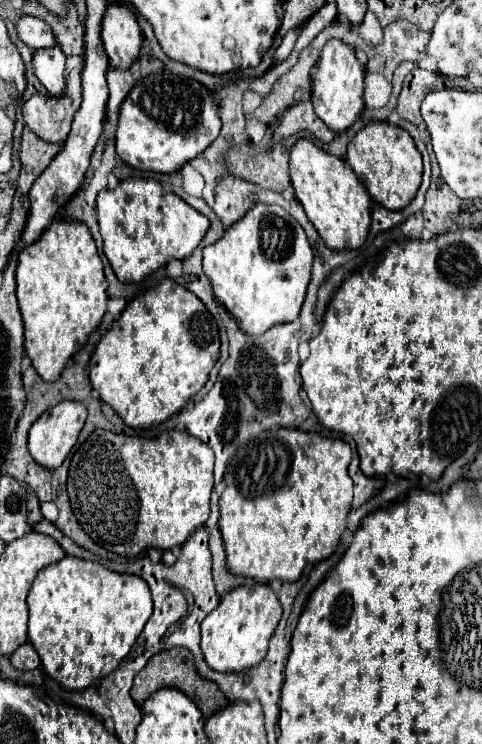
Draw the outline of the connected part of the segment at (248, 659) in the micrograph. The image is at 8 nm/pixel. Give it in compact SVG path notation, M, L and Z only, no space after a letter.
M269 584L239 586L227 592L219 606L201 622L201 652L205 662L219 672L241 672L257 666L267 656L269 638L281 618L281 604Z

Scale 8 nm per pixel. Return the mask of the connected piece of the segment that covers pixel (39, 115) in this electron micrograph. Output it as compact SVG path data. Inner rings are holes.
M33 96L23 106L25 124L45 142L63 144L67 140L73 114L73 100L65 96Z

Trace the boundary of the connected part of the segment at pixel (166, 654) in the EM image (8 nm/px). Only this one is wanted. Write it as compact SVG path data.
M169 648L169 650L163 650L159 654L155 654L147 662L147 666L135 676L135 684L131 688L131 696L133 696L135 704L141 706L153 692L157 692L161 688L167 688L167 686L179 688L181 692L185 692L197 704L197 708L203 712L205 718L213 716L215 712L223 710L229 704L229 700L223 696L223 692L217 688L217 684L213 684L213 682L209 682L209 680L205 680L205 678L201 678L197 674L197 670L193 666L193 656L185 648Z

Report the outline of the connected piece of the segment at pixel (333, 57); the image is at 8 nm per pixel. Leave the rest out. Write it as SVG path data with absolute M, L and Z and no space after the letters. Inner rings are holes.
M329 40L321 52L321 58L317 62L315 74L313 74L313 90L311 90L311 102L315 108L315 114L333 130L341 132L353 126L365 108L363 104L363 78L365 68L357 62L355 50L343 44L341 40Z

